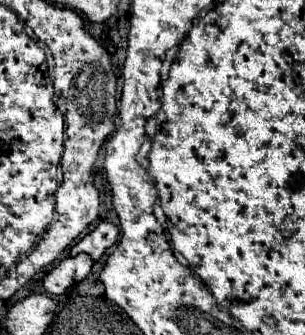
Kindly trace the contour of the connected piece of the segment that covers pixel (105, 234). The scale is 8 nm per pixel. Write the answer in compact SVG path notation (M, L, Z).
M99 223L91 233L87 233L81 241L77 241L73 247L71 247L71 255L79 255L79 253L87 253L93 261L99 261L101 255L111 247L115 245L117 241L117 235L119 235L119 229L113 225L113 223Z

